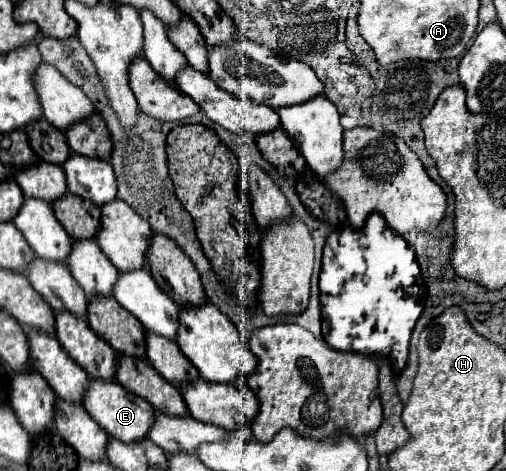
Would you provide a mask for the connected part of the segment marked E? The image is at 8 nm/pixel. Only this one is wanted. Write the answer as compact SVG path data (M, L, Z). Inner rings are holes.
M89 379L89 387L85 389L83 407L109 435L113 435L125 443L143 439L149 433L149 427L155 417L153 407L149 403L145 403L145 399L141 399L137 395L129 395L129 391L125 391L125 387L121 387L121 383L117 383L115 379L109 379L109 381Z

